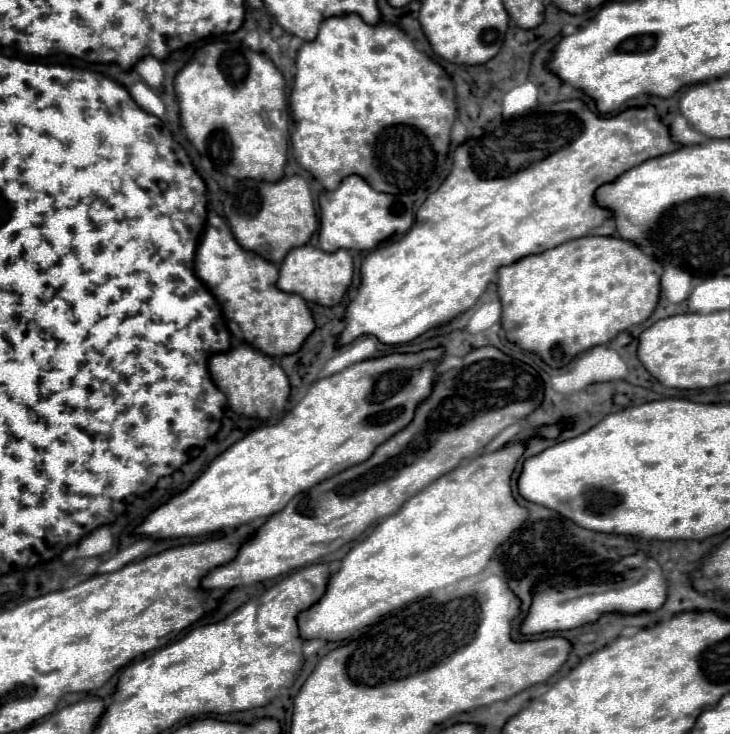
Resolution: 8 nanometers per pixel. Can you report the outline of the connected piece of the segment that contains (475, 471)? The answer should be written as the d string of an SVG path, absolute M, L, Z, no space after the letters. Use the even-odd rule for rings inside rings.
M514 443L464 461L408 499L400 511L380 521L366 539L346 553L338 573L330 575L322 599L298 615L300 637L348 639L394 609L478 575L492 559L496 547L528 517L528 511L510 495L510 475L522 451L524 445Z

